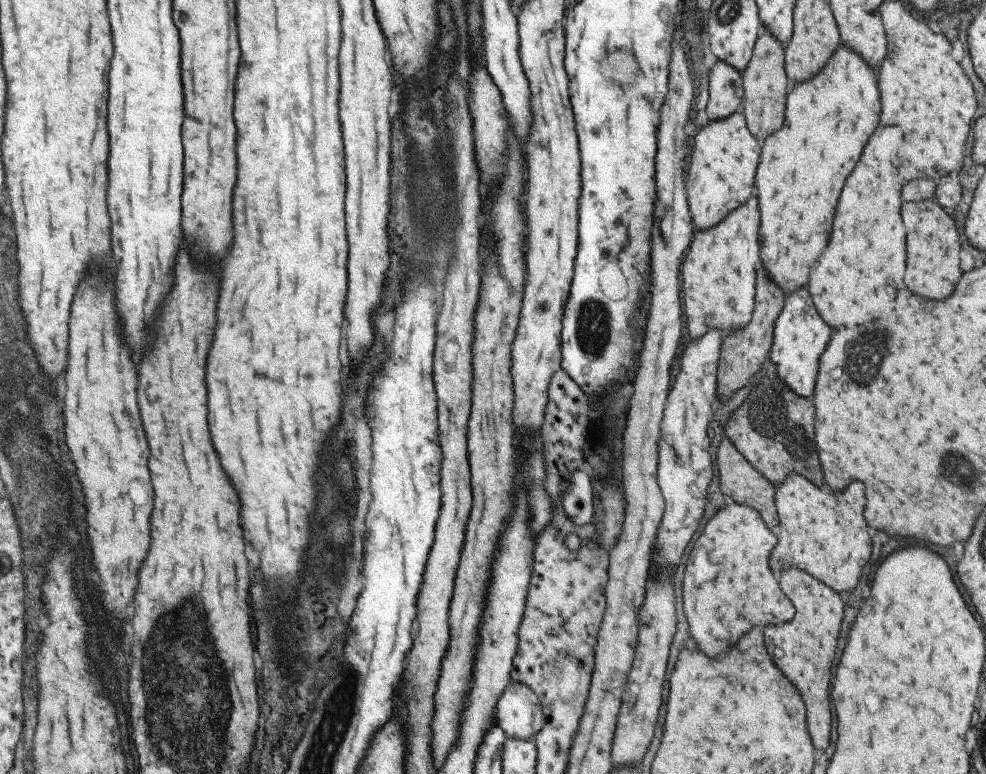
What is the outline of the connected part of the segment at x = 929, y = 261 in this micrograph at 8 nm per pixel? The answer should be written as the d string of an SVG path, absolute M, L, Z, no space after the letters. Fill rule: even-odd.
M931 200L905 202L901 206L901 220L907 232L907 260L903 276L905 286L909 292L927 300L947 298L961 276L957 256L960 249L959 237L953 220Z

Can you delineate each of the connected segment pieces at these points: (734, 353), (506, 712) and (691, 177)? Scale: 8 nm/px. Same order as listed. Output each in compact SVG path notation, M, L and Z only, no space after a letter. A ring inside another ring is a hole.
M757 270L755 278L755 298L751 318L740 331L723 334L716 370L716 400L727 401L743 386L753 374L757 374L768 358L768 350L772 343L774 320L783 306L781 290L769 282L763 270Z
M510 682L497 697L494 720L507 737L532 740L544 723L535 693L524 684Z
M741 110L724 119L709 121L693 135L687 158L685 192L693 226L697 230L710 229L753 194L753 172L759 162L759 144L748 131Z

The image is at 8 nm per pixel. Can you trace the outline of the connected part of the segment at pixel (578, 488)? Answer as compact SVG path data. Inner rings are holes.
M586 469L568 474L568 488L562 495L561 506L573 524L587 524L593 516L592 478Z

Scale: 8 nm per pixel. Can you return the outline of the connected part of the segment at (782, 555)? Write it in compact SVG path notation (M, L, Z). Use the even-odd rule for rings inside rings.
M787 475L785 480L774 489L774 505L779 516L779 534L777 534L777 544L769 556L769 568L773 576L779 574L779 568L793 566L807 572L815 580L827 584L837 594L853 590L871 554L871 540L867 534L867 524L861 516L863 506L865 506L863 484L851 482L843 494L831 494L831 492L823 492L821 488L815 488L812 482L807 482L799 475Z

